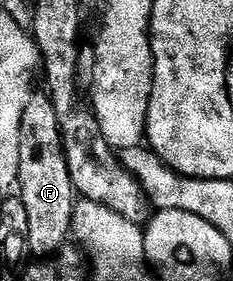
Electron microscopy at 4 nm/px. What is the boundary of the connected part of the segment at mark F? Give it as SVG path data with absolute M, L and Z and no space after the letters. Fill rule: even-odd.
M46 93L34 94L24 113L24 121L20 125L20 165L16 191L28 211L26 239L30 246L30 255L34 257L57 255L67 246L72 235L76 192L72 177L69 176L56 109L53 108L53 101Z

